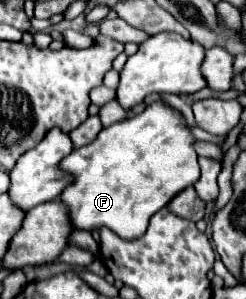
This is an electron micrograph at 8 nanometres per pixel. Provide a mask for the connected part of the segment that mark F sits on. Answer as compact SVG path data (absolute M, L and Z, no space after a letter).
M160 103L102 129L90 145L74 149L60 163L60 171L74 179L58 197L68 207L70 225L84 231L108 227L126 241L138 239L158 209L198 181L200 165L192 143L194 137L184 117Z

